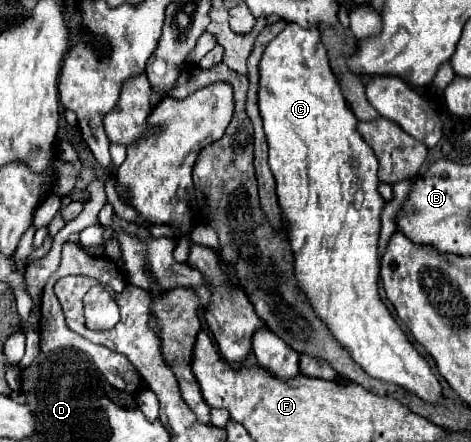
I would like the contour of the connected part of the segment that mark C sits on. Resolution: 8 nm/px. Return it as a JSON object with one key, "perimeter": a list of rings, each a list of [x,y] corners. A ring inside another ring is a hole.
{"perimeter":[[[290,22],[264,50],[260,60],[258,106],[270,146],[270,168],[276,178],[276,192],[286,222],[286,234],[294,252],[294,274],[316,316],[326,324],[340,348],[360,364],[372,378],[402,386],[424,402],[442,400],[442,386],[428,362],[416,352],[402,328],[378,294],[380,258],[380,214],[386,200],[378,192],[378,160],[356,130],[358,118],[346,104],[340,84],[330,70],[326,48],[316,28],[302,28]]]}

